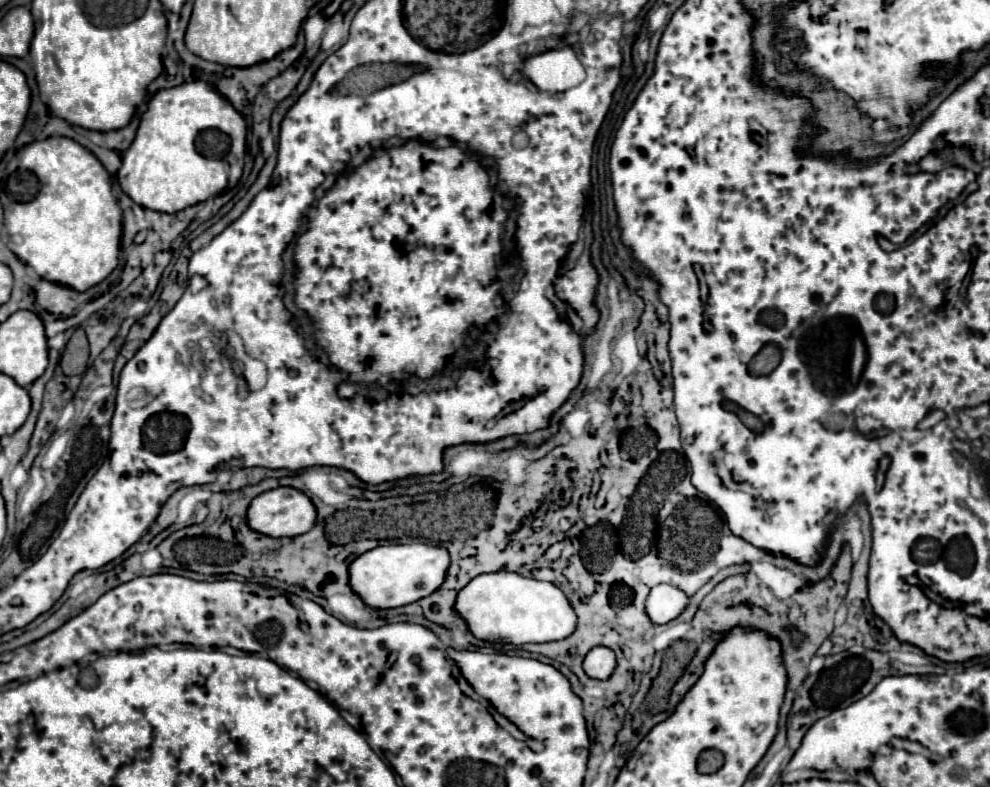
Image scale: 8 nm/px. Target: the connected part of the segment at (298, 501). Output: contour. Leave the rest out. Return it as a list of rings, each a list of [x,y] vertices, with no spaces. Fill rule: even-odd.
[[[276,488],[276,490],[268,490],[260,496],[256,496],[248,508],[248,524],[252,530],[262,532],[266,536],[272,538],[282,538],[282,536],[298,536],[304,534],[308,530],[312,530],[312,526],[316,524],[316,506],[312,504],[312,500],[296,490],[296,488]]]

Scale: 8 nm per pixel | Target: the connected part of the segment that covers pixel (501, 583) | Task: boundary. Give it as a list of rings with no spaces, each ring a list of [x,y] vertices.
[[[516,572],[480,574],[460,590],[456,610],[466,620],[470,632],[488,642],[528,644],[562,640],[568,638],[578,624],[578,616],[570,600],[556,584],[540,582]]]

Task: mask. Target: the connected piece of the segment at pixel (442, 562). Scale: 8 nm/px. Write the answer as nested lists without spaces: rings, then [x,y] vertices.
[[[424,542],[390,544],[368,550],[350,564],[352,590],[372,608],[396,608],[412,604],[438,590],[450,568],[450,554],[446,548],[430,546]]]

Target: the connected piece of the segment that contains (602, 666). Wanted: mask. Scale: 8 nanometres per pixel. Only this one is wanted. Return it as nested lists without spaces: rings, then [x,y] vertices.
[[[598,646],[592,648],[586,658],[584,658],[584,672],[590,678],[598,678],[598,680],[606,680],[612,676],[614,668],[616,668],[616,654],[614,650],[606,648],[606,646]]]

